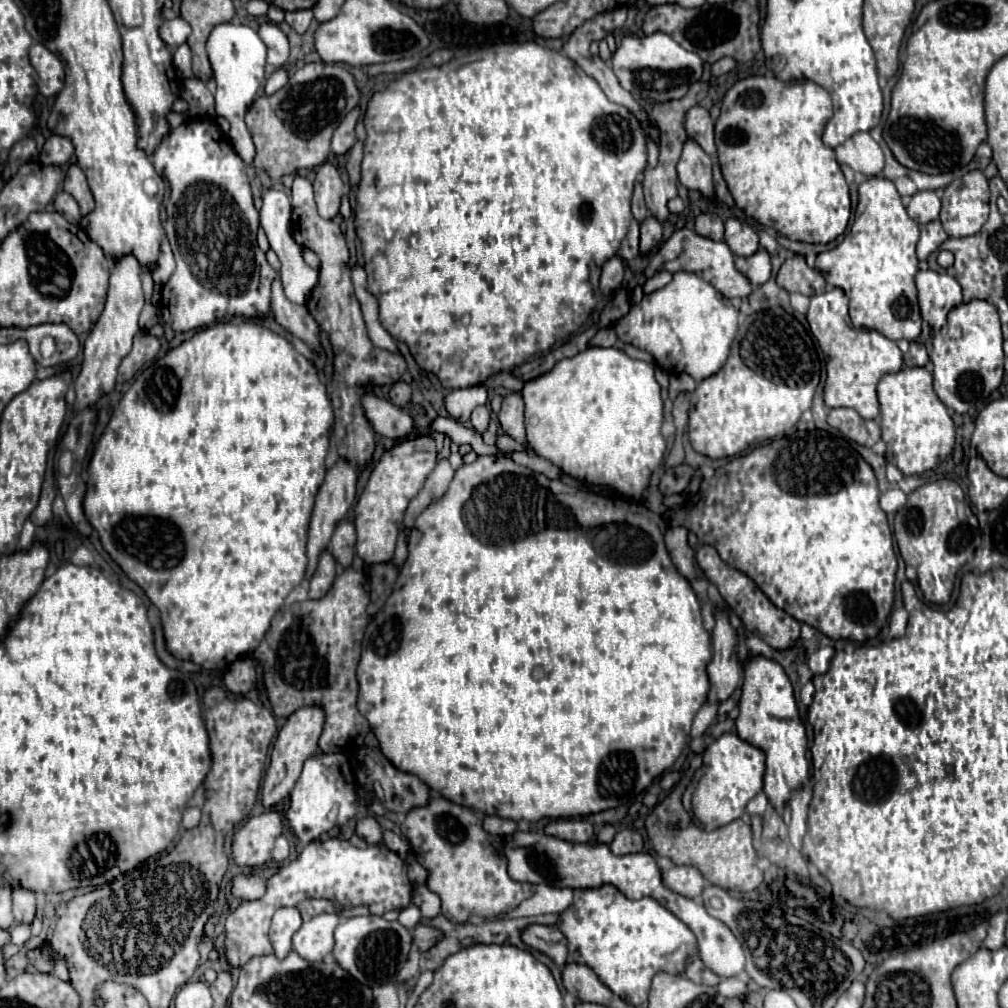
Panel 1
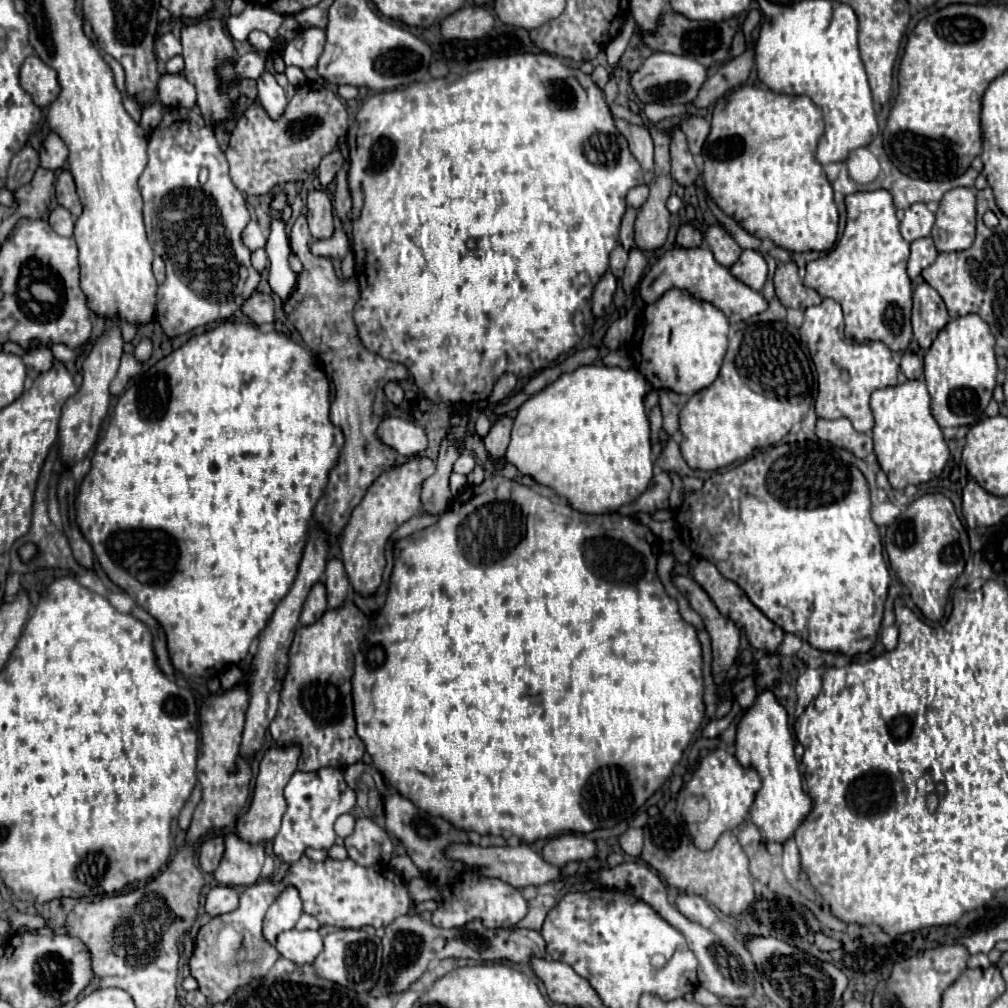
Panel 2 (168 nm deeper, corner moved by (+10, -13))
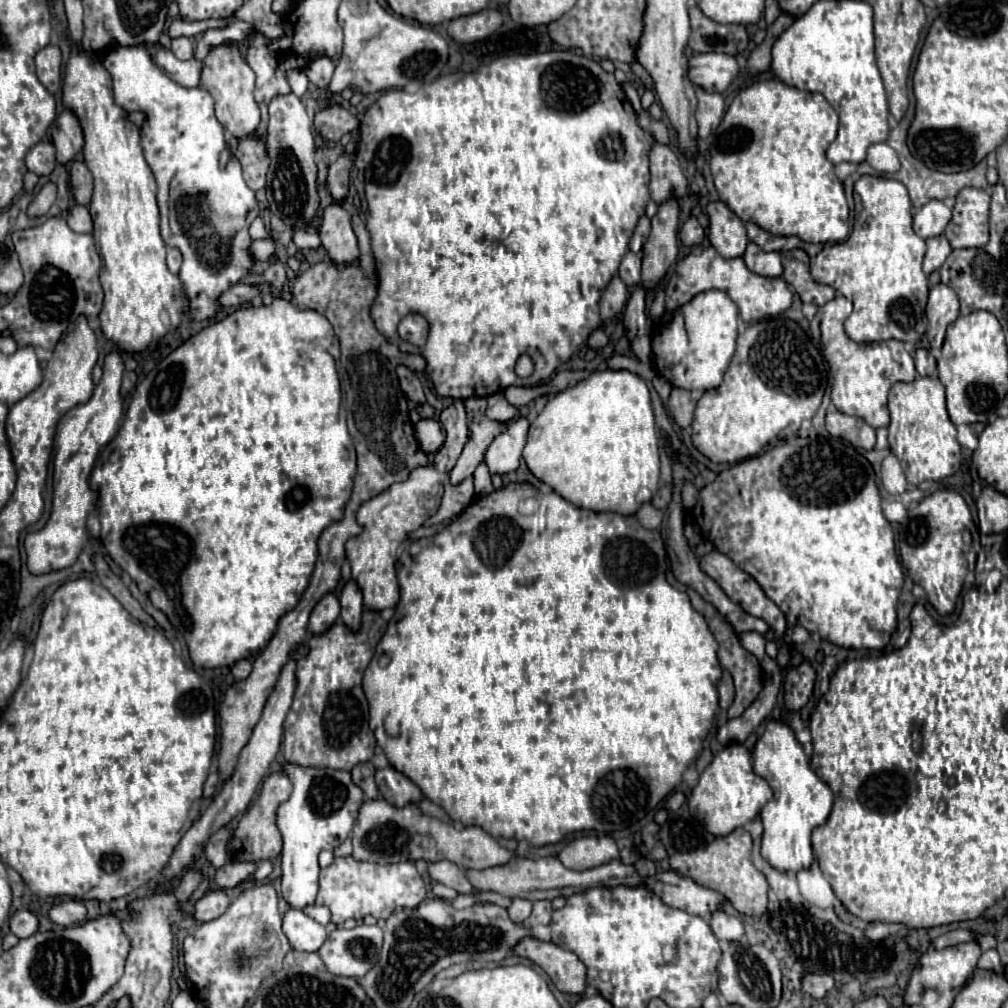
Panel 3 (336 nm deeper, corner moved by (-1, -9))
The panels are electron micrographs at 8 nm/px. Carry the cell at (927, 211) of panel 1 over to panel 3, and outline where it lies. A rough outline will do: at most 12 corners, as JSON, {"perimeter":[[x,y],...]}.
{"perimeter":[[930,200],[914,214],[920,238],[940,236],[952,210]]}

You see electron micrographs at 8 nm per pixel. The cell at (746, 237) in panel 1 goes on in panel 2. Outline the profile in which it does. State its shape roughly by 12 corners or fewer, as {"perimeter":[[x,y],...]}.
{"perimeter":[[711,224],[705,242],[721,266],[741,256],[741,246]]}

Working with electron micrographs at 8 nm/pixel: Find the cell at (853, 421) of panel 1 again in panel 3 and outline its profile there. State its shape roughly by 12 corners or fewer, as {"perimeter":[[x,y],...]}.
{"perimeter":[[838,410],[826,414],[826,430],[864,450],[876,446],[876,430]]}

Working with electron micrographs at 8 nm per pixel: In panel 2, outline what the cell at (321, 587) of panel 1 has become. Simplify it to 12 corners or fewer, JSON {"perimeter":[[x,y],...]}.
{"perimeter":[[325,586],[311,588],[301,624],[317,622],[327,610]]}

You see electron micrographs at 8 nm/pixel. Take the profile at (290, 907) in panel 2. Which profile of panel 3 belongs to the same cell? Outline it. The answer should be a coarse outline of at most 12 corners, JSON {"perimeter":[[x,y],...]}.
{"perimeter":[[286,764],[282,898],[314,904],[318,854],[340,846],[364,792],[348,770]]}

